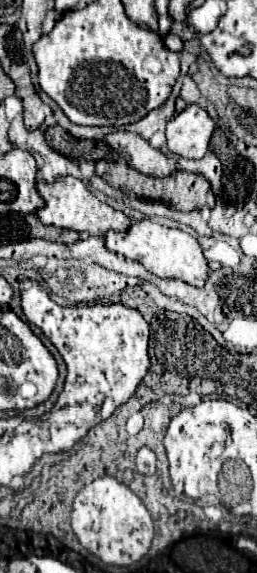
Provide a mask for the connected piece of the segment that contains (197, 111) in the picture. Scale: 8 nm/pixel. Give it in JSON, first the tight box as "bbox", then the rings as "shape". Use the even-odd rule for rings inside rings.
{"bbox":[166,104,214,158],"shape":[[[190,104],[166,126],[168,150],[184,158],[202,158],[208,152],[214,128],[214,118],[198,104]]]}

